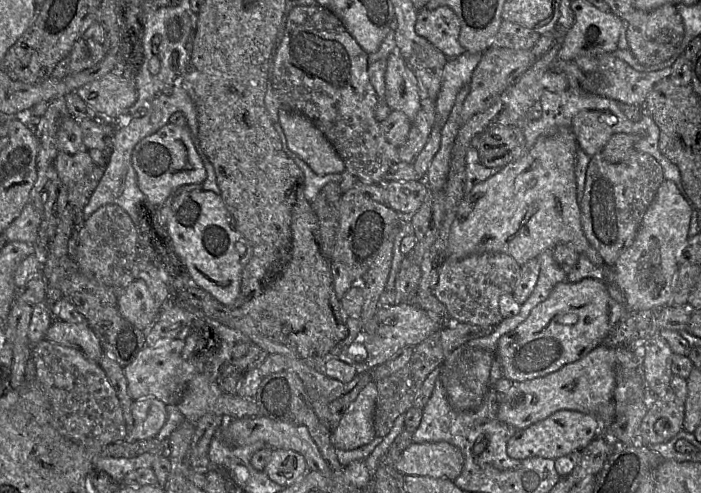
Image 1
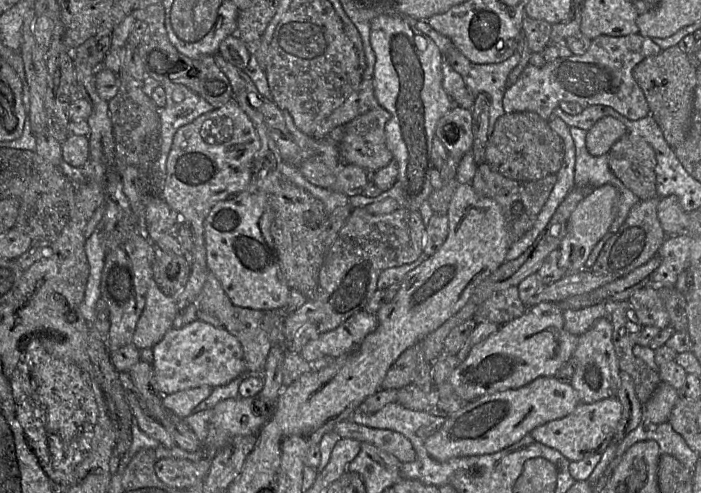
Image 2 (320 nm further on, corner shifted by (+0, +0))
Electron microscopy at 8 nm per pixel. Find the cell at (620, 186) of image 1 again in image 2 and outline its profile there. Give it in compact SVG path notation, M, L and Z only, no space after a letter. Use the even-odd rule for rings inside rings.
M657 196L640 200L632 206L624 223L605 244L591 271L596 274L612 275L618 279L645 265L658 255L661 244L667 238L658 217L660 199Z

